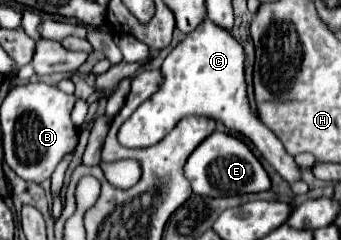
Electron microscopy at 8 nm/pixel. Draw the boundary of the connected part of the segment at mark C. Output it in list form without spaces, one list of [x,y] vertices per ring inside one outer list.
[[[205,18],[193,32],[189,32],[183,42],[171,50],[163,62],[163,86],[153,94],[141,108],[129,116],[129,120],[119,130],[119,142],[125,148],[147,148],[163,140],[183,116],[209,116],[221,120],[227,128],[247,136],[263,158],[289,182],[301,180],[301,168],[295,164],[293,156],[285,152],[281,140],[251,112],[247,100],[247,84],[243,74],[243,46],[231,36],[231,32],[213,26]]]

